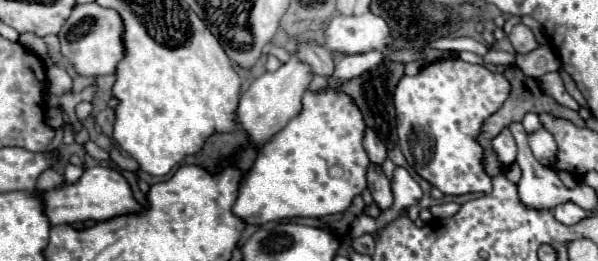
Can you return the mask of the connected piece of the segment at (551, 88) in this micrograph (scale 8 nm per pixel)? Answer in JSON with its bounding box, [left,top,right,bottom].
[540,71,578,109]

